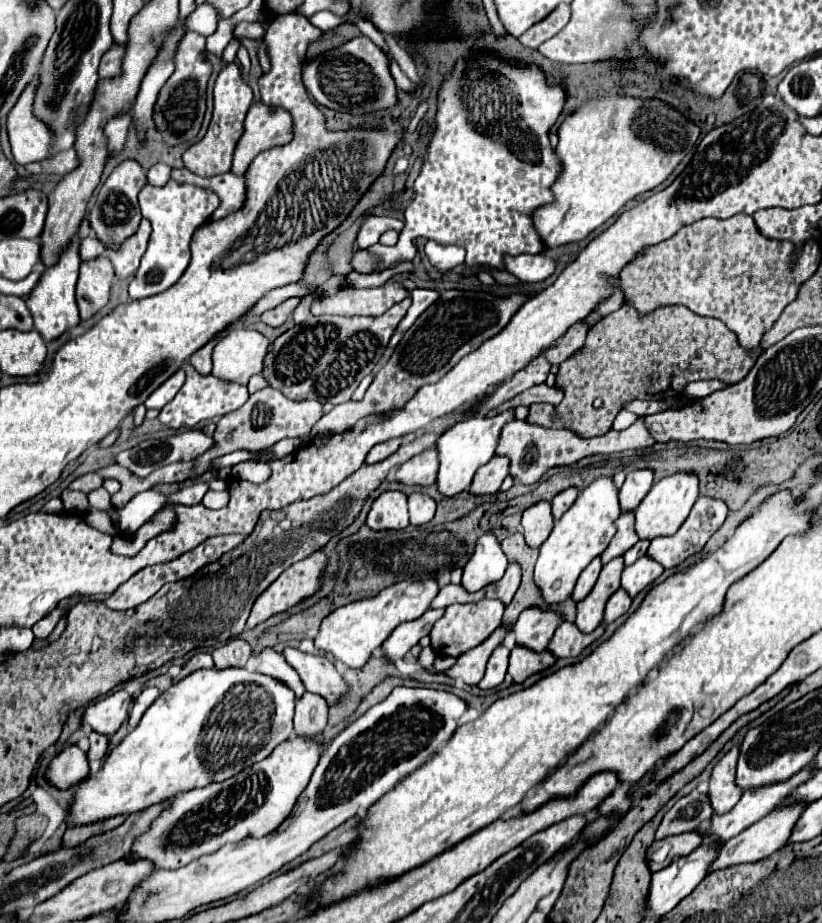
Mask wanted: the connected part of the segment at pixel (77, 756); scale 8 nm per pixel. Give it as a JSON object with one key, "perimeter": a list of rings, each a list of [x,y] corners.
{"perimeter":[[[65,747],[47,767],[45,779],[57,789],[69,789],[89,775],[87,755],[77,747]]]}

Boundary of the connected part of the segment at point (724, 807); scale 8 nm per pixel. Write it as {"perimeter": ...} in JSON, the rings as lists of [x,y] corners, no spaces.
{"perimeter":[[[735,745],[713,767],[707,795],[709,795],[709,801],[711,801],[713,813],[717,813],[717,815],[727,813],[741,799],[741,791],[737,789],[737,785],[733,781],[735,765],[737,765],[737,755],[739,755],[739,747]]]}

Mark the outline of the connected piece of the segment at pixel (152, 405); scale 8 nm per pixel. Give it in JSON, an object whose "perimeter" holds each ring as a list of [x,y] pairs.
{"perimeter":[[[181,369],[173,377],[169,377],[169,381],[165,381],[163,387],[159,387],[157,391],[153,391],[149,395],[149,399],[145,401],[145,407],[147,409],[163,409],[177,395],[177,391],[183,387],[183,381],[185,381],[185,371]]]}

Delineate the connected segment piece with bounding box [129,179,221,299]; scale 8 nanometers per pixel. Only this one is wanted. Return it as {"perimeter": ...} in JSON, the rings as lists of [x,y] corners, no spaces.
{"perimeter":[[[169,181],[165,187],[154,187],[146,184],[139,193],[139,206],[142,216],[153,225],[153,233],[149,239],[149,247],[141,259],[141,267],[137,269],[133,283],[129,285],[129,297],[131,299],[143,299],[157,295],[171,285],[177,283],[177,279],[183,275],[183,271],[189,265],[191,251],[189,243],[197,227],[209,221],[213,211],[219,207],[219,197],[211,189],[203,189],[189,183],[177,183]]]}

